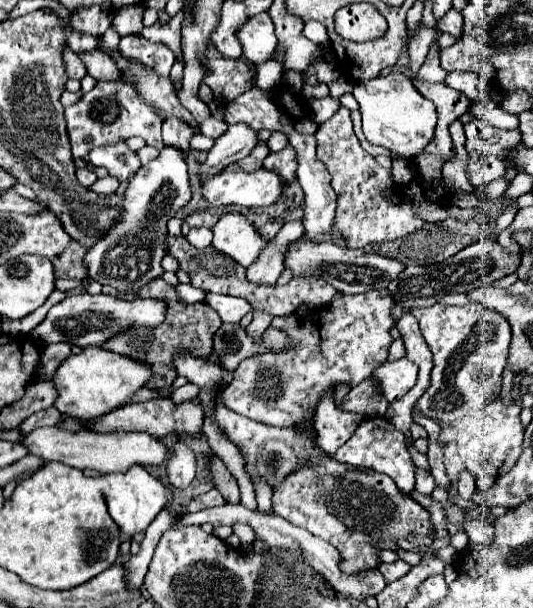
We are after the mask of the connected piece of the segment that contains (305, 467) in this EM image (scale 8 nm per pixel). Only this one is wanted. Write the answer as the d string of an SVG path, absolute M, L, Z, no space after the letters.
M325 453L319 454L317 460L303 462L300 468L293 470L293 474L289 474L287 478L283 478L273 486L273 512L293 522L295 526L309 530L313 536L333 544L343 556L341 570L347 570L347 574L357 574L361 570L379 566L379 560L377 560L379 550L373 548L375 540L407 538L407 534L411 532L429 534L433 526L427 510L411 498L401 498L391 478L385 478L385 474L377 474L375 470L345 466Z

